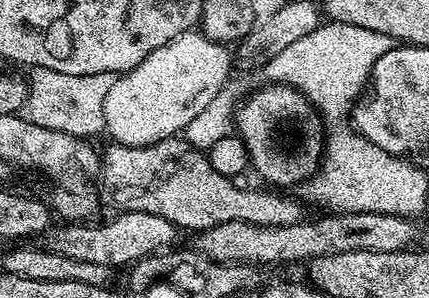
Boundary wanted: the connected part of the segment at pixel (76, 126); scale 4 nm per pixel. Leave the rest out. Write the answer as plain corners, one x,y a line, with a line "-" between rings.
36,67
28,75
29,99
23,107
23,117
39,128
55,128
57,132
67,132
79,140
93,138
105,129
103,116
104,101
111,84
118,75
99,72
91,76
67,76
67,72
55,72
51,68

